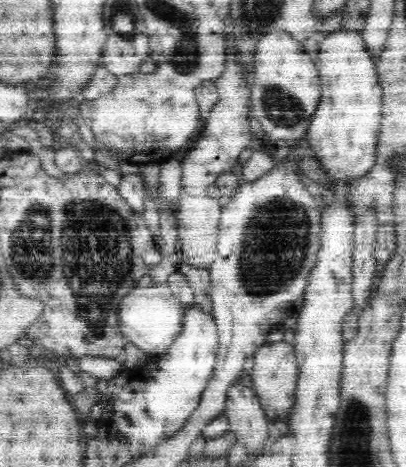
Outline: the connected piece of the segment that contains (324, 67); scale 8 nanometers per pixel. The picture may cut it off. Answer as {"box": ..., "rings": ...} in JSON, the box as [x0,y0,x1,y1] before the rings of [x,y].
{"box":[306,26,382,183],"rings":[[[341,26],[318,41],[319,51],[314,55],[314,64],[321,76],[321,103],[312,117],[306,137],[320,156],[321,166],[334,175],[338,183],[366,173],[374,165],[378,126],[382,118],[380,103],[382,91],[376,77],[374,58],[368,53],[362,33],[351,26]]]}

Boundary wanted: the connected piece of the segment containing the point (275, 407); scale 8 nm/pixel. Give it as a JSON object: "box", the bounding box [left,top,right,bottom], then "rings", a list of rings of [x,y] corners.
{"box":[250,339,298,421],"rings":[[[285,339],[279,342],[264,342],[252,356],[254,366],[250,375],[253,388],[270,420],[274,416],[279,416],[281,420],[286,421],[286,414],[292,406],[298,376],[298,365],[294,349],[293,343]]]}

